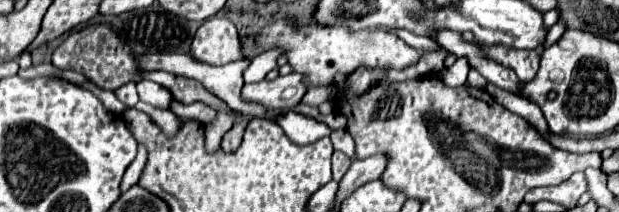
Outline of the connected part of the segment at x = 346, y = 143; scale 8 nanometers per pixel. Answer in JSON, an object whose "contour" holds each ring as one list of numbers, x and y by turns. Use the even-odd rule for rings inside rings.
{"contour":[[342,129,342,134,331,134,331,142,334,150,344,152,349,158,355,158,354,140,347,130]]}

